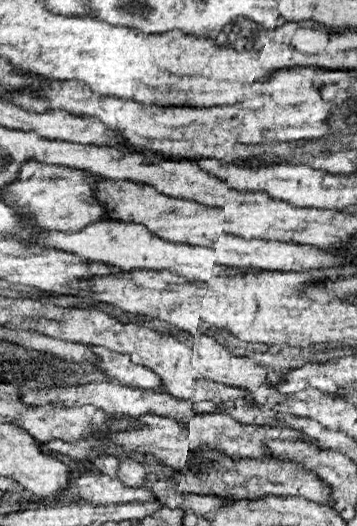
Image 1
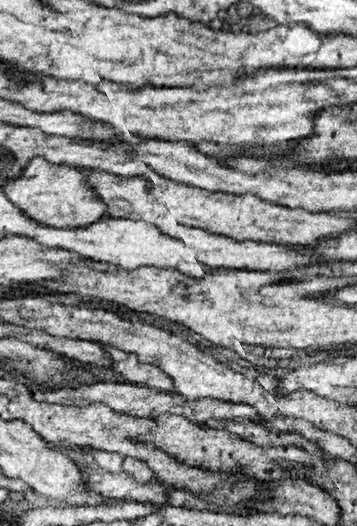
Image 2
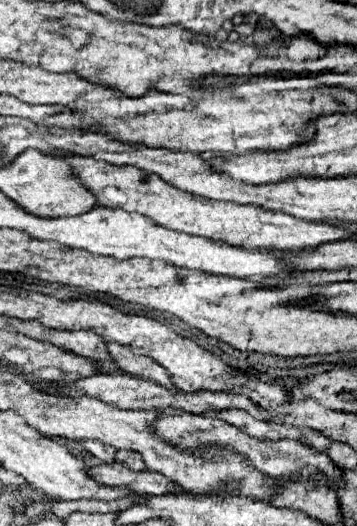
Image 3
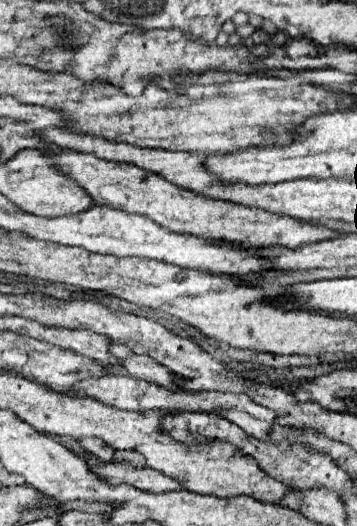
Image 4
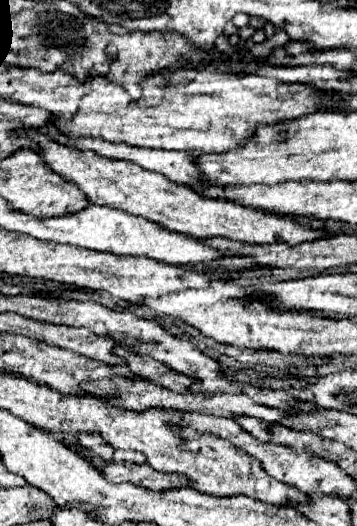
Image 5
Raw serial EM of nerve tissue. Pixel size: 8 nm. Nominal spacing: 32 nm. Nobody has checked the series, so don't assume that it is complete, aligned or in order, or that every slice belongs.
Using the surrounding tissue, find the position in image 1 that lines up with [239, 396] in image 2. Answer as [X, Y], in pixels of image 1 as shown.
[236, 378]

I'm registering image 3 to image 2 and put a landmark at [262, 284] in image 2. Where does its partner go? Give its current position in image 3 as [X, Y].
[267, 292]

